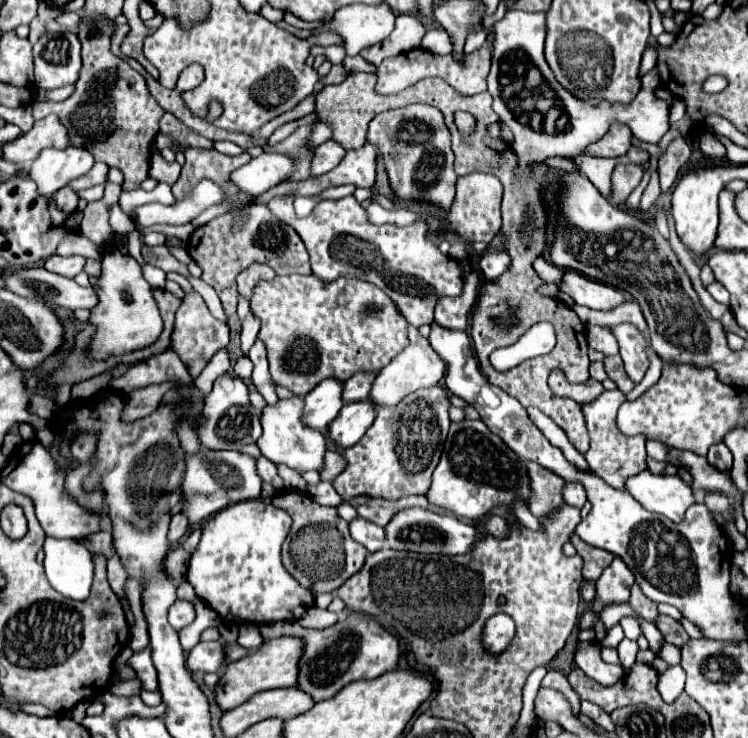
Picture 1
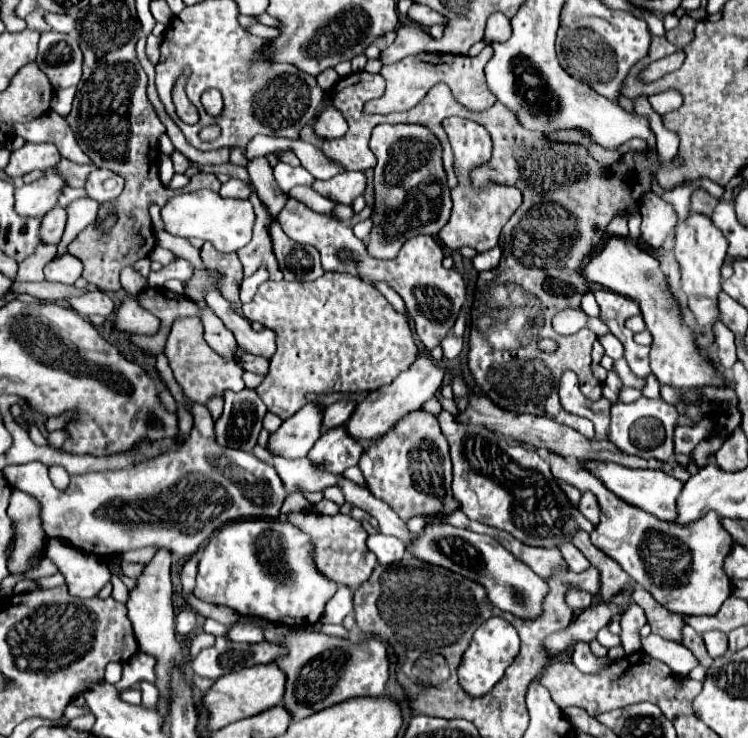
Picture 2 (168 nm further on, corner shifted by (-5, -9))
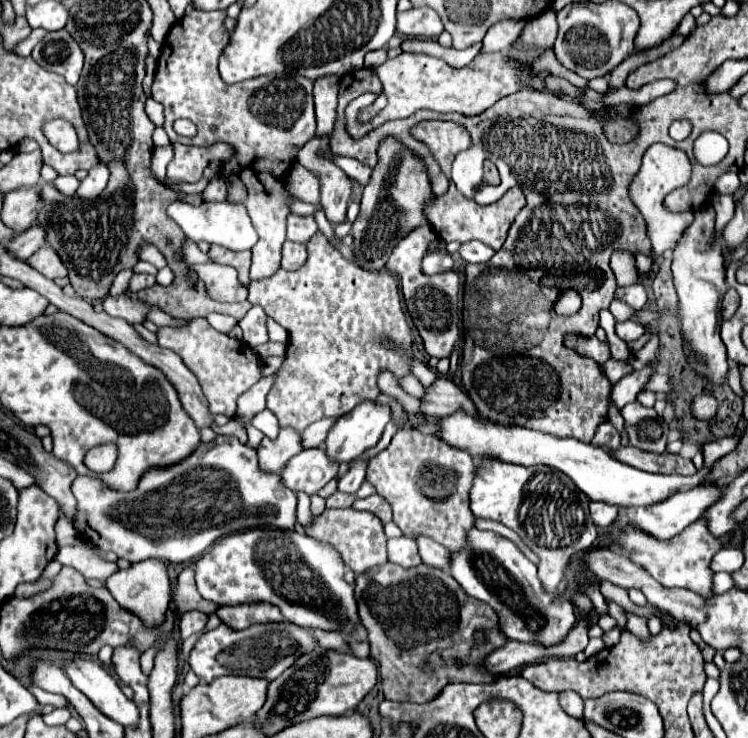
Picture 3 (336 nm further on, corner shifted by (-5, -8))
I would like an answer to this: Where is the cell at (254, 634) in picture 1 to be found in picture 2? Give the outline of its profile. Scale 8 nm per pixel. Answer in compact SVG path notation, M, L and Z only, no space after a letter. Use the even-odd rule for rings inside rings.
M233 624L229 628L229 638L235 642L243 642L243 644L257 644L257 642L265 640L263 632L249 624Z

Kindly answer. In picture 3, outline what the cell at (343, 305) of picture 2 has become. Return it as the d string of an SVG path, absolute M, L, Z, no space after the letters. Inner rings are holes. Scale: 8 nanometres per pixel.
M321 231L315 233L315 237L311 237L305 247L309 257L301 269L277 269L271 277L251 281L247 297L253 305L261 305L269 317L289 331L287 355L279 371L279 381L275 381L267 395L267 409L279 419L281 427L291 427L299 433L319 419L339 419L351 413L359 403L375 397L375 393L379 393L377 373L381 369L391 369L401 377L409 373L405 359L401 359L397 353L385 351L379 345L379 335L387 335L411 349L411 329L401 309L399 285L387 269L381 269L381 273L359 269L357 265L349 263Z

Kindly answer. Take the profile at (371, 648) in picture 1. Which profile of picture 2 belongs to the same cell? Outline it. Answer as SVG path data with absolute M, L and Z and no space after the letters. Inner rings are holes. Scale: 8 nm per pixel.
M297 630L287 632L279 646L287 650L287 654L277 658L279 668L287 674L283 706L295 714L295 720L303 720L323 708L355 696L385 694L385 684L389 680L389 656L385 642L377 636L371 636L369 644L353 644L349 638Z

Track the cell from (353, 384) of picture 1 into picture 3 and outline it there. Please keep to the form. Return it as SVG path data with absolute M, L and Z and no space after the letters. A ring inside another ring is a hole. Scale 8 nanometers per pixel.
M315 421L315 425L309 425L309 427L301 433L301 445L303 445L303 449L321 447L333 423L335 423L335 421Z

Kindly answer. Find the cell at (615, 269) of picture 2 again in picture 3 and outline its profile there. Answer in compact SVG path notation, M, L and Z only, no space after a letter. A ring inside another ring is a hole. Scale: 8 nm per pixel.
M645 367L645 369L637 371L637 373L629 373L627 377L623 377L617 385L613 385L613 391L611 391L611 397L609 397L611 403L621 411L627 403L635 401L637 393L643 389L643 385L647 383L651 373L653 373L653 369Z

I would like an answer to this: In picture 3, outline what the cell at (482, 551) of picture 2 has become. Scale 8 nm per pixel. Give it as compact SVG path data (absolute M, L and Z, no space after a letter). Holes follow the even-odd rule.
M473 529L469 537L471 537L471 545L467 547L467 551L451 557L451 569L449 571L451 571L453 579L463 587L463 591L467 595L493 607L493 611L499 615L499 627L503 629L503 635L507 639L515 639L515 641L523 641L523 643L535 643L541 647L559 645L577 621L573 605L565 599L553 599L551 595L547 595L543 591L543 585L537 577L537 565L531 563L521 553L521 549L515 543L511 543L509 539L497 537L493 531L479 531L479 529Z

